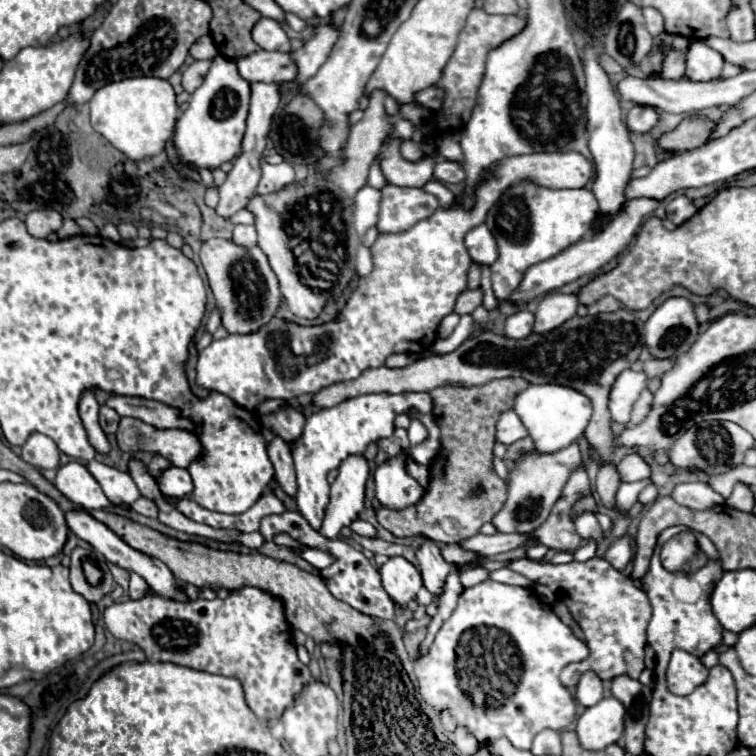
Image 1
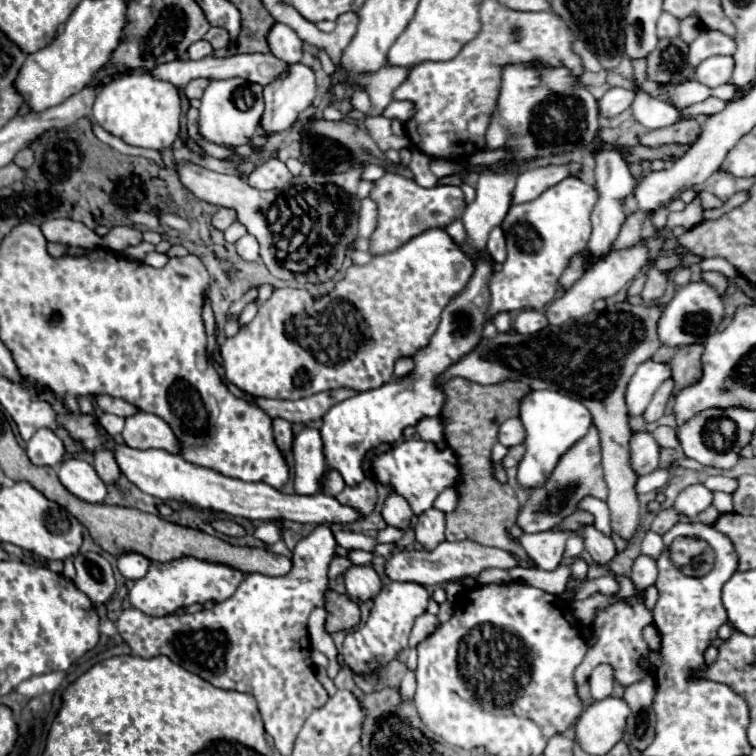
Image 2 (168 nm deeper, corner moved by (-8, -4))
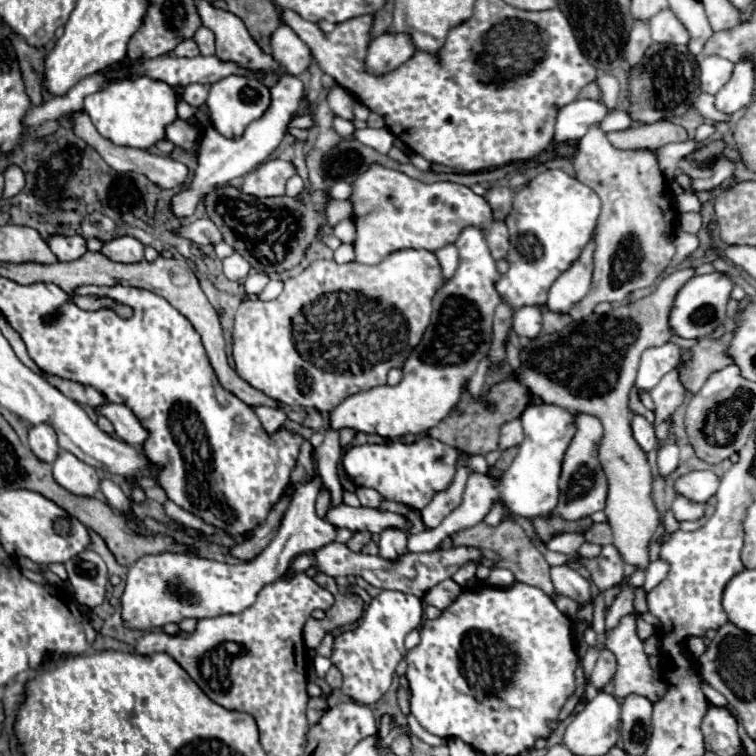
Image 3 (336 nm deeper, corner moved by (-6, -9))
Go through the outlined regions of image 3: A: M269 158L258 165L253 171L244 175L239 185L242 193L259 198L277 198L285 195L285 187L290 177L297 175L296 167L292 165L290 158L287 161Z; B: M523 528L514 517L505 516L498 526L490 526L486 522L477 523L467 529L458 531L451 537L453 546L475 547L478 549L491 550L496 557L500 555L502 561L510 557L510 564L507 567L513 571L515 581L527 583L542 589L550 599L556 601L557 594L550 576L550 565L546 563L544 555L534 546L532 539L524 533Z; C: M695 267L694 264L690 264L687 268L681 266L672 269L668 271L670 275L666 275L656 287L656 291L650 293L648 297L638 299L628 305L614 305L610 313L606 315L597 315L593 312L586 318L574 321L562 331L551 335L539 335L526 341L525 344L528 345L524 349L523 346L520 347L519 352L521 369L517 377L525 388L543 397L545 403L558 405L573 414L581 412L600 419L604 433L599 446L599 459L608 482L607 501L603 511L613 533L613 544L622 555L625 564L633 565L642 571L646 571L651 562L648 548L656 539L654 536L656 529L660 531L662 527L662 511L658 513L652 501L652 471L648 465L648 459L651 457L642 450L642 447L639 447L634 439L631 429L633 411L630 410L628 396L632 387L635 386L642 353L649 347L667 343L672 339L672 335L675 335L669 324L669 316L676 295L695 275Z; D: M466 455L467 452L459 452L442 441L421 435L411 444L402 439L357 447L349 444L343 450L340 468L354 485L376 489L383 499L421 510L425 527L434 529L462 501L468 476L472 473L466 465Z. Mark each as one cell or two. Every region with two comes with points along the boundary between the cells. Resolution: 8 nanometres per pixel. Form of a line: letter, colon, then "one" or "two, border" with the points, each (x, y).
A: one
B: one
C: one
D: two, border (459, 452), (455, 462), (454, 474), (450, 482), (442, 490), (436, 492), (421, 510)

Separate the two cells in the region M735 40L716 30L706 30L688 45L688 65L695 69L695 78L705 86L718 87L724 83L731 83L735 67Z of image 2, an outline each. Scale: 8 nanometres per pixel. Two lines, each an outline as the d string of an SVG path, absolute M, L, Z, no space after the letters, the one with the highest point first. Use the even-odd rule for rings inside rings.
M706 30L688 45L688 65L695 69L706 58L735 54L735 40L716 30Z
M733 55L711 56L695 68L695 78L705 86L718 87L731 83L734 67Z

